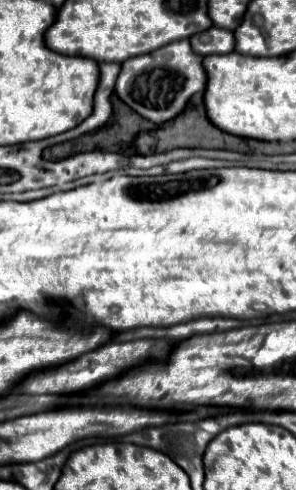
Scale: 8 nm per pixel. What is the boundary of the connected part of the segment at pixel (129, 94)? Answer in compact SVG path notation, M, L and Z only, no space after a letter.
M181 39L153 53L131 57L129 61L125 61L121 75L117 79L117 95L141 117L153 123L165 123L183 113L189 99L195 93L203 91L205 85L207 73L203 69L203 57L191 49L189 39Z

